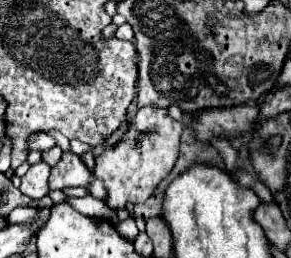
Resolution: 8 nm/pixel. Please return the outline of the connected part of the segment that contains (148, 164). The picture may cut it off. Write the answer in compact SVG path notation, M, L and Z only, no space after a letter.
M142 106L138 108L134 122L124 134L122 142L114 148L106 148L100 158L96 158L94 176L106 184L108 198L106 204L120 210L126 208L128 202L142 204L146 202L156 186L170 174L174 162L178 158L178 144L184 124L172 120L166 108L158 106Z

